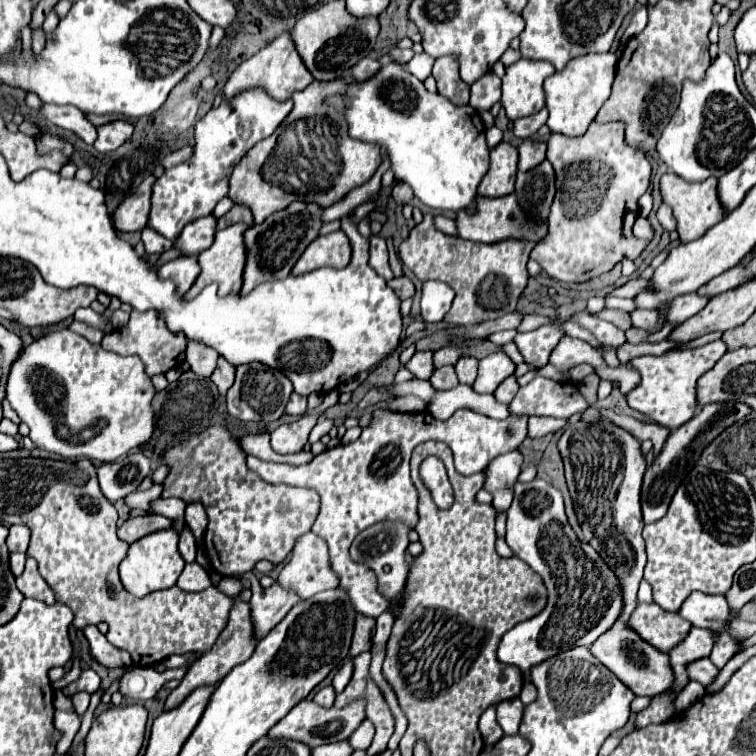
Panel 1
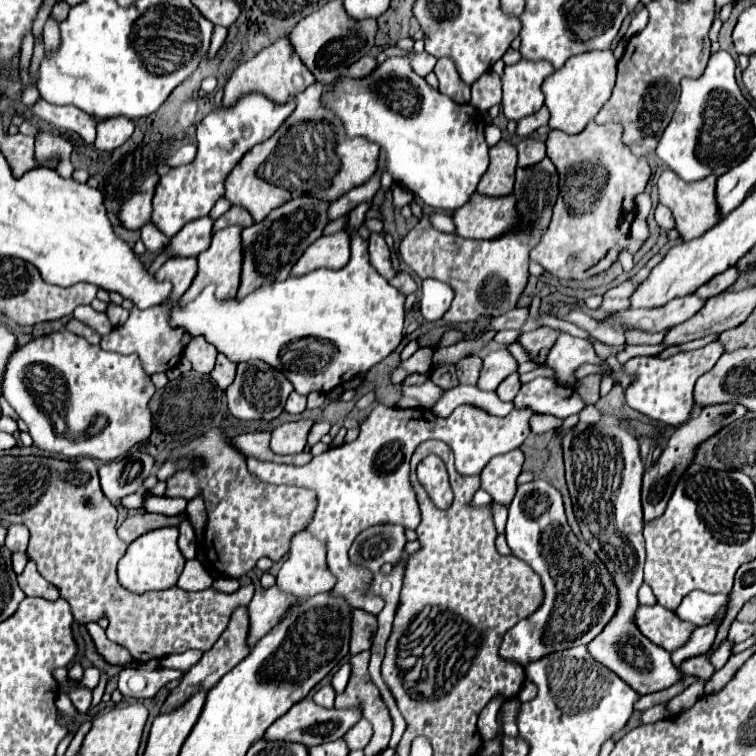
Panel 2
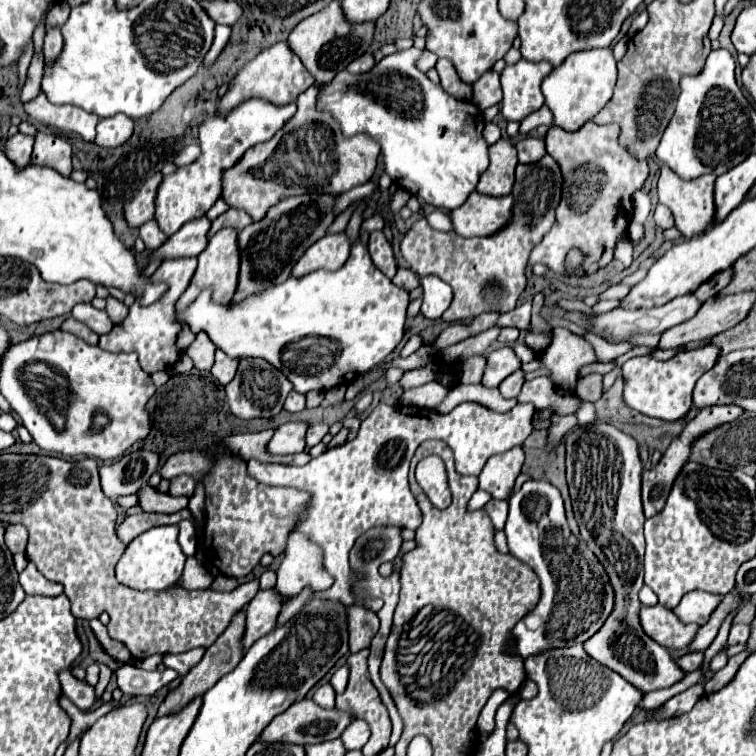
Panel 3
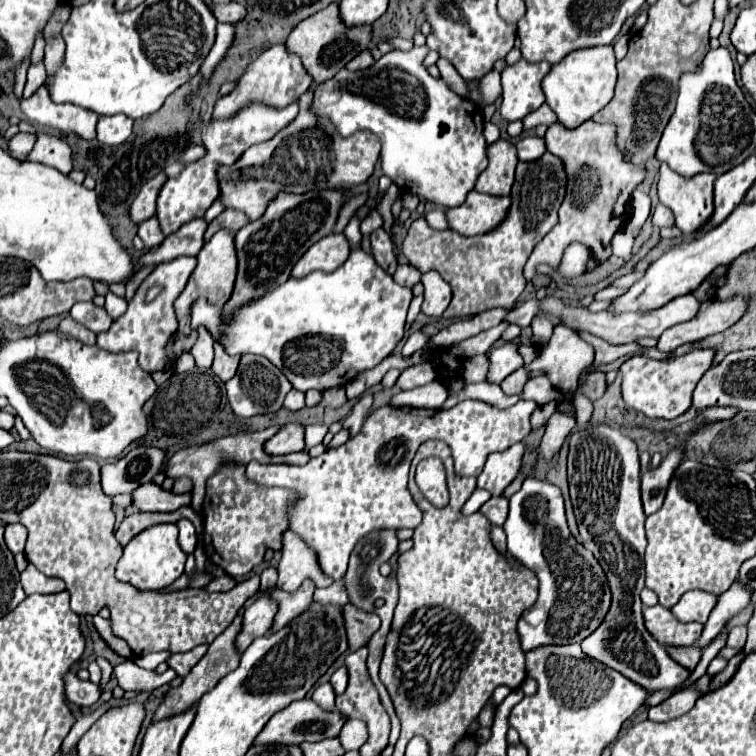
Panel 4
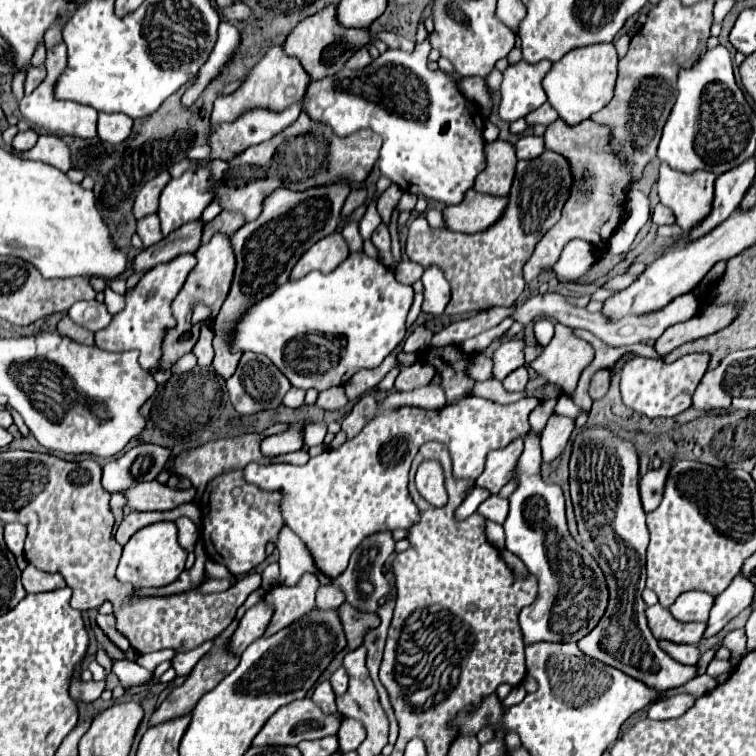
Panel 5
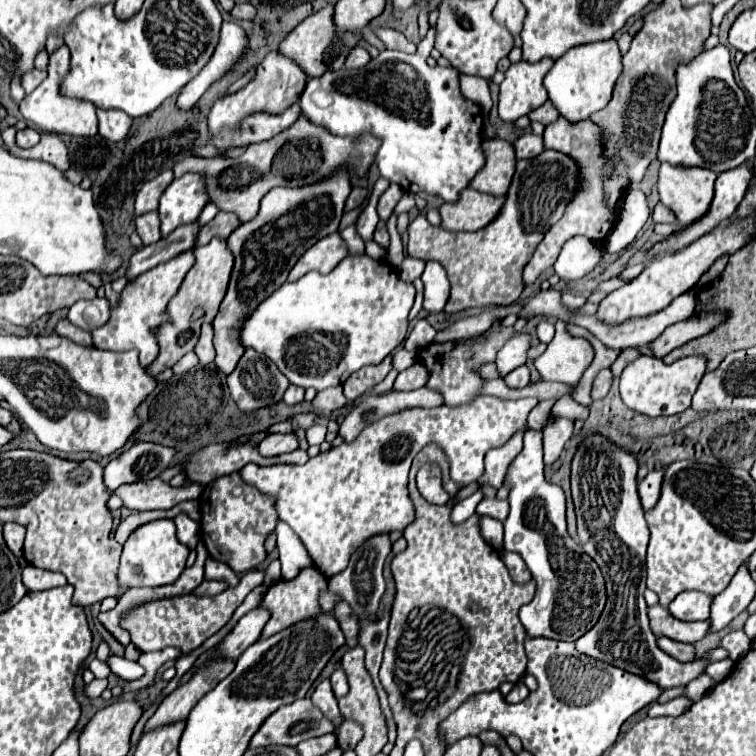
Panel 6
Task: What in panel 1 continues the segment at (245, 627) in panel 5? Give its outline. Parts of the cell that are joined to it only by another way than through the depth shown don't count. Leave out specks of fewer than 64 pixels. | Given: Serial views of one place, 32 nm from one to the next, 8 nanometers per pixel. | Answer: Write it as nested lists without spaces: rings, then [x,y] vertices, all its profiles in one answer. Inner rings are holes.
[[[252,571],[236,575],[235,578],[250,580],[250,606],[252,606],[252,620],[254,620],[254,634],[256,638],[264,638],[284,616],[292,610],[292,606],[300,600],[296,592],[288,592],[288,588],[280,588],[280,584],[272,584],[270,588],[262,588],[259,579]]]

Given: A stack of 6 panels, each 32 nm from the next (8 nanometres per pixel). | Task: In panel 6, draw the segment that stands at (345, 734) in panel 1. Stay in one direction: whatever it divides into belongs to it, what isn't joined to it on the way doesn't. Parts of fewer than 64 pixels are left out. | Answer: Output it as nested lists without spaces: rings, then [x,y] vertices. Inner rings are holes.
[[[310,698],[296,700],[278,708],[268,720],[260,726],[256,736],[250,742],[250,748],[270,746],[270,744],[284,744],[296,746],[302,740],[310,740],[316,736],[332,734],[336,730],[334,722],[328,720]]]

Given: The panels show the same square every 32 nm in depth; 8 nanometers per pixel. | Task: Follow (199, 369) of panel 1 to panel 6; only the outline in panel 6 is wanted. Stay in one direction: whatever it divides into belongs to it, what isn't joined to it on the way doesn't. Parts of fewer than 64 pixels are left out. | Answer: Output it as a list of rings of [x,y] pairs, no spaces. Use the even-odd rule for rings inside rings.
[[[204,322],[204,324],[202,324],[202,334],[200,334],[200,340],[198,340],[196,348],[194,348],[194,352],[196,352],[198,360],[200,360],[200,364],[204,364],[204,366],[206,366],[206,364],[210,364],[210,362],[214,360],[212,336],[214,336],[212,326],[210,326],[208,322]]]

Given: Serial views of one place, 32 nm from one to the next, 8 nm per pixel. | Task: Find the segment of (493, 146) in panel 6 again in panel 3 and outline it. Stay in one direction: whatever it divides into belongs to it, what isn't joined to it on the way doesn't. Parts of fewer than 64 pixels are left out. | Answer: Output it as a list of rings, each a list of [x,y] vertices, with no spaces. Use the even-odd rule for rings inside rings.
[[[498,140],[490,146],[490,166],[480,176],[476,190],[488,196],[506,196],[512,192],[514,168],[518,164],[516,148],[508,140]]]

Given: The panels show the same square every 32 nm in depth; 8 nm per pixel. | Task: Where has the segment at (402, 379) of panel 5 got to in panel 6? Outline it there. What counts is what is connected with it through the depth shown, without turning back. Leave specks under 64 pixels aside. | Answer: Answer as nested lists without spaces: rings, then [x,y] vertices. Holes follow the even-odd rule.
[[[416,362],[398,374],[394,382],[394,390],[414,390],[414,388],[426,386],[428,376],[430,376],[430,370],[422,362]]]

